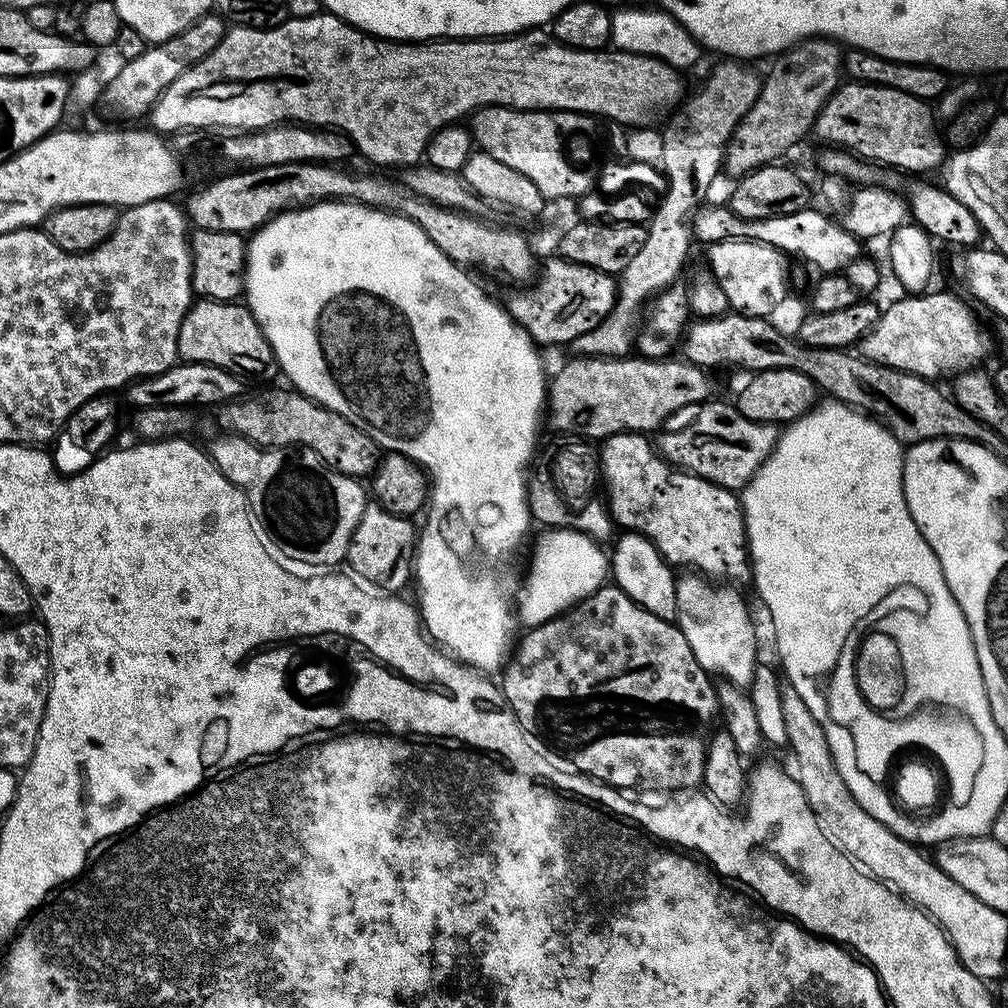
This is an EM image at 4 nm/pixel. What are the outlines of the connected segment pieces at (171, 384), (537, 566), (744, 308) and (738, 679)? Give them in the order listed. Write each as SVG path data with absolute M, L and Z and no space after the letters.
M178 362L160 375L144 377L142 380L133 381L127 387L128 400L136 408L150 407L183 407L202 404L220 406L239 399L245 390L243 379L235 373L228 372L225 368L210 366L206 363Z
M575 528L551 529L538 540L524 590L516 598L516 614L525 627L540 627L546 621L569 610L603 587L610 574L610 560L605 550L589 535Z
M719 240L707 249L708 264L713 276L720 283L728 299L729 309L745 316L771 317L772 311L788 296L788 268L784 265L785 257L777 248L768 244L760 244L757 240Z
M684 574L677 579L676 597L678 610L675 623L679 624L694 658L713 677L741 690L747 689L758 663L756 657L756 628L744 600L735 592L735 587L721 586L696 574Z

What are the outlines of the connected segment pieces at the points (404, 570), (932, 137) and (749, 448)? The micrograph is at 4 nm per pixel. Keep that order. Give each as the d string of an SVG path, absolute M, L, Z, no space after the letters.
M376 502L365 507L362 518L358 518L358 526L350 538L346 557L346 564L365 580L361 580L365 585L384 594L400 594L407 584L409 587L414 576L414 557L418 539L417 525L411 523L413 521L409 517L391 513Z
M841 83L832 93L824 108L818 114L814 125L814 136L825 140L825 145L843 148L845 152L859 156L873 165L889 164L892 168L901 168L904 172L932 172L943 165L946 159L946 141L941 129L936 129L937 117L930 107L929 101L914 98L914 94L902 94L902 90L890 90L877 84Z
M715 400L699 405L695 409L696 417L689 424L673 432L661 431L658 451L669 464L679 466L685 472L692 472L723 488L742 490L775 448L778 428L774 424L746 418L737 410L735 403L723 404Z

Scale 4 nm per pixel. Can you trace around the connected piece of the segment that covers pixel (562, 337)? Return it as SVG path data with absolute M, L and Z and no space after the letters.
M553 255L553 260L548 260L539 265L538 278L540 281L537 282L533 288L528 288L525 292L512 292L508 296L508 304L506 303L506 311L509 316L515 320L516 325L519 326L537 345L543 346L543 344L564 344L564 346L571 345L574 338L578 338L584 332L589 332L594 326L598 326L606 318L606 314L610 314L610 310L614 306L616 301L616 285L618 283L617 277L610 272L599 272L594 270L590 266L582 266L581 264L575 264L569 260L564 260L560 255Z

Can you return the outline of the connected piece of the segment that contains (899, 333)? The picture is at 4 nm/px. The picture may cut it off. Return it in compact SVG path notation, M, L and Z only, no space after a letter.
M932 292L927 294L904 294L901 300L885 307L876 325L858 341L859 355L866 360L873 360L887 368L899 372L909 372L924 380L939 381L939 376L951 377L953 374L980 366L988 356L988 336L980 329L976 316L952 292Z

